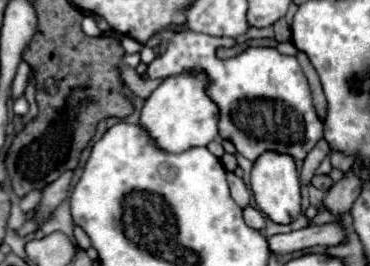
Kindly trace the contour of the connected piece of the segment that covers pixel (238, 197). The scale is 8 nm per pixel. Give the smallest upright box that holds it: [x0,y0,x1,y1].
[227,172,251,208]

